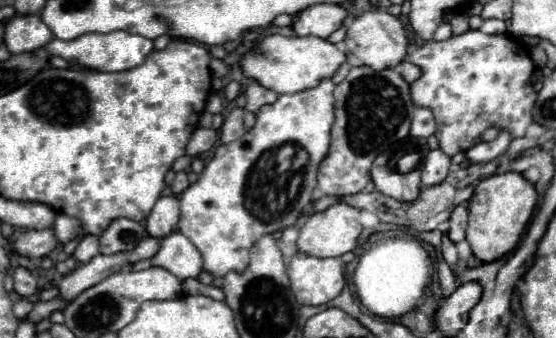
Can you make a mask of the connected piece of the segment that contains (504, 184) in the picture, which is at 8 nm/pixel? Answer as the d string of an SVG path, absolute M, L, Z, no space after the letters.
M517 172L495 174L479 182L473 198L469 200L469 226L467 242L481 262L493 262L511 252L525 232L537 204L535 186Z

